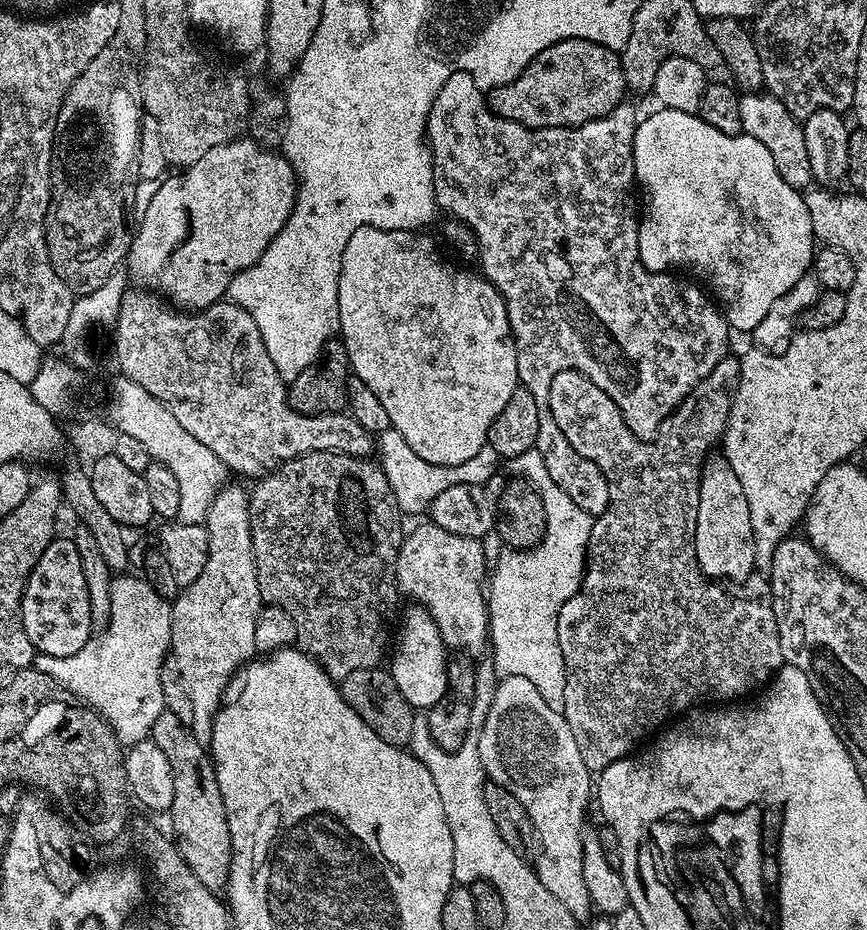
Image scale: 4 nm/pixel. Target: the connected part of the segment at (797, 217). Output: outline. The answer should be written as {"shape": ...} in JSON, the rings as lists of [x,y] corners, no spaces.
{"shape":[[[669,108],[655,111],[637,123],[632,139],[636,178],[648,195],[648,209],[643,209],[638,220],[642,266],[651,272],[666,273],[676,270],[672,268],[692,268],[694,275],[701,276],[696,278],[710,289],[729,329],[751,334],[775,300],[782,298],[794,282],[809,275],[814,255],[809,201],[800,197],[801,189],[790,186],[778,174],[770,150],[758,138],[722,134],[722,130],[714,130],[695,112]]]}

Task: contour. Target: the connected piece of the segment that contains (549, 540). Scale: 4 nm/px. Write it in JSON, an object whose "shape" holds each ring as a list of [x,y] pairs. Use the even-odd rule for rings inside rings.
{"shape":[[[535,447],[526,450],[526,454],[518,454],[513,460],[507,461],[506,467],[512,471],[513,477],[523,478],[529,484],[538,486],[542,506],[546,510],[546,530],[535,548],[504,550],[496,560],[496,569],[493,572],[491,569],[490,579],[486,584],[490,655],[501,677],[527,678],[538,689],[538,694],[546,698],[548,704],[560,706],[564,703],[564,663],[562,650],[558,646],[558,614],[564,603],[580,589],[594,518],[586,510],[582,510],[570,498],[570,494],[566,494],[566,490],[553,482],[542,462],[542,454]]]}

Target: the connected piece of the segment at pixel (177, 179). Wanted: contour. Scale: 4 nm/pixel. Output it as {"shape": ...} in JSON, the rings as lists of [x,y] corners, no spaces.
{"shape":[[[237,138],[229,140],[227,144],[222,146],[214,146],[214,150],[209,150],[207,154],[202,154],[202,158],[198,158],[198,162],[187,165],[177,176],[169,175],[167,178],[161,179],[155,185],[156,193],[148,200],[148,205],[144,208],[144,213],[140,216],[140,225],[135,225],[134,235],[131,237],[128,254],[126,257],[126,269],[132,275],[133,285],[139,286],[141,289],[157,288],[177,309],[180,310],[199,310],[209,308],[210,305],[216,304],[225,299],[230,282],[242,270],[246,270],[258,260],[262,258],[262,254],[266,250],[266,246],[270,246],[270,242],[280,233],[284,223],[290,218],[290,214],[296,205],[296,185],[298,183],[294,170],[290,166],[290,162],[279,151],[271,148],[263,147],[251,138]]]}

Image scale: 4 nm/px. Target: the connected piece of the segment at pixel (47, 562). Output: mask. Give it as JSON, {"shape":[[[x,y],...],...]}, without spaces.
{"shape":[[[53,538],[50,546],[42,550],[42,558],[38,558],[28,576],[20,617],[26,638],[30,638],[33,649],[39,655],[70,658],[78,654],[78,650],[89,647],[94,629],[90,616],[90,595],[86,590],[86,577],[82,574],[82,558],[78,558],[78,550],[71,539],[60,539]]]}

